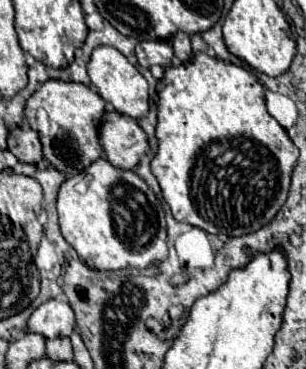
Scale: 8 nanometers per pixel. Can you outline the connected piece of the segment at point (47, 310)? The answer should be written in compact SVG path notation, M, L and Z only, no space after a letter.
M49 299L41 307L33 311L33 315L27 321L29 333L39 333L45 339L55 337L69 337L75 327L75 315L67 301L55 301Z

